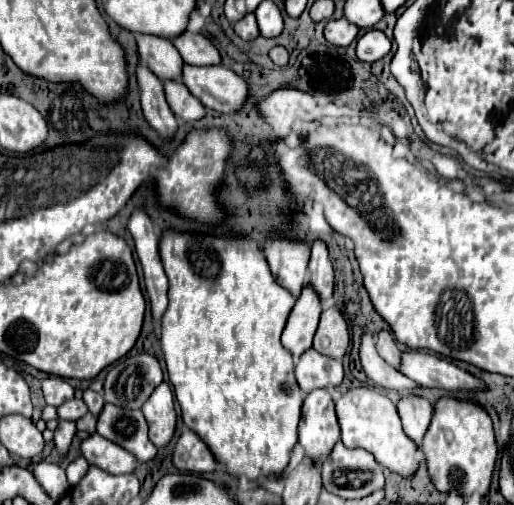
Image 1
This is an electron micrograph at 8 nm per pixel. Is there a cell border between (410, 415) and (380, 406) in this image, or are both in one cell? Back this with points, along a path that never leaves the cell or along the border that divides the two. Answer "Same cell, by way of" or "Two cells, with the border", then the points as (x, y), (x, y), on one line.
Two cells, with the border (395, 401), (400, 420), (402, 421), (403, 431), (420, 450)

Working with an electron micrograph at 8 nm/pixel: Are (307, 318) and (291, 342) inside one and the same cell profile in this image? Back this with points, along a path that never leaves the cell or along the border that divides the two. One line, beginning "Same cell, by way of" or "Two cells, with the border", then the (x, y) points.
Same cell, by way of (298, 324)

